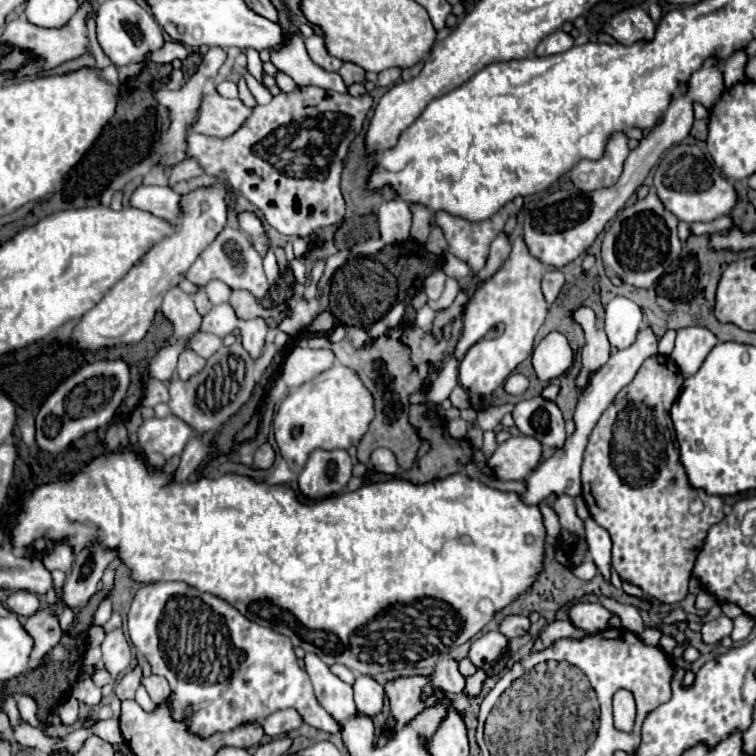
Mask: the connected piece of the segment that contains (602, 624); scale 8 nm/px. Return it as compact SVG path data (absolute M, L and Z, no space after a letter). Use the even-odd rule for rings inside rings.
M578 603L570 609L570 621L574 627L580 627L588 633L600 633L608 627L612 613L600 603Z

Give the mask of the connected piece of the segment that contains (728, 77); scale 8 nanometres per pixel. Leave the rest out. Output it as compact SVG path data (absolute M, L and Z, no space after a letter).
M736 51L734 55L724 61L724 65L721 65L720 68L723 73L724 85L727 89L746 79L746 75L744 75L746 61L748 61L746 53L744 51Z

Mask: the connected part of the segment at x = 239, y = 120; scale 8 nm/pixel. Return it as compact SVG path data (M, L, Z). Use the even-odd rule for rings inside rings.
M214 91L202 97L200 117L196 125L192 125L192 131L224 139L236 133L250 113L252 109L246 107L240 99L226 99Z

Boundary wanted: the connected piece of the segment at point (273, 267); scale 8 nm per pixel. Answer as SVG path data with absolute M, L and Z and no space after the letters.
M268 251L268 255L264 257L264 271L266 271L266 277L268 277L270 287L276 287L278 281L280 281L280 271L278 271L276 257L274 257L272 251Z

